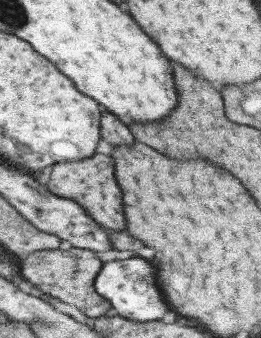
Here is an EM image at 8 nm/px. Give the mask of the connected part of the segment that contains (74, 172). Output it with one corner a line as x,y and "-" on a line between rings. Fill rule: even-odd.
96,153
84,161
68,161
52,167
52,175
48,181
48,191
56,193
58,197
68,197
84,207
84,211
104,229
122,231
124,223
124,209
122,209
122,191
114,177
114,159
102,153

